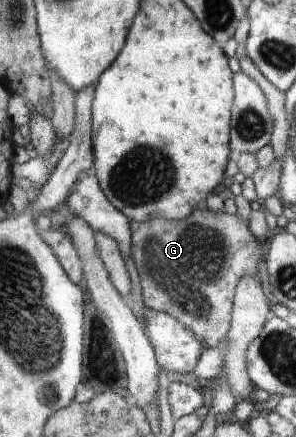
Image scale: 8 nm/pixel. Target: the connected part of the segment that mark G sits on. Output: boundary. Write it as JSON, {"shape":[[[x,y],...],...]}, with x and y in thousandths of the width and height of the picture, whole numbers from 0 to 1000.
{"shape":[[[689,467],[662,474],[632,501],[611,503],[564,503],[564,501],[510,501],[497,508],[456,508],[443,506],[443,547],[449,561],[443,561],[443,584],[449,586],[449,597],[463,609],[463,620],[470,622],[470,636],[476,643],[476,673],[483,675],[483,696],[517,709],[541,709],[544,714],[561,714],[568,721],[578,721],[591,735],[605,735],[605,739],[618,739],[652,767],[666,767],[679,783],[686,785],[686,794],[693,799],[713,799],[713,794],[733,794],[753,776],[760,776],[760,767],[767,767],[767,757],[774,757],[780,748],[780,730],[784,730],[784,700],[791,693],[794,661],[801,652],[807,652],[807,643],[821,638],[821,629],[855,629],[855,634],[868,634],[875,641],[875,600],[878,586],[885,584],[885,565],[872,554],[872,547],[855,540],[848,533],[834,510],[797,492],[770,492],[753,485],[720,485],[706,483]]]}

